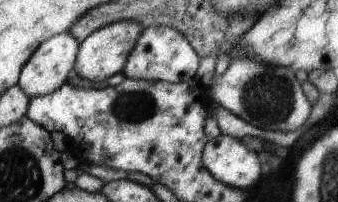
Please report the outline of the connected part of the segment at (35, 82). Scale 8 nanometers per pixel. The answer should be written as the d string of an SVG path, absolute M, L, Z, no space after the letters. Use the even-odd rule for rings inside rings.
M68 32L48 38L22 66L17 86L29 97L57 90L72 75L79 45Z

